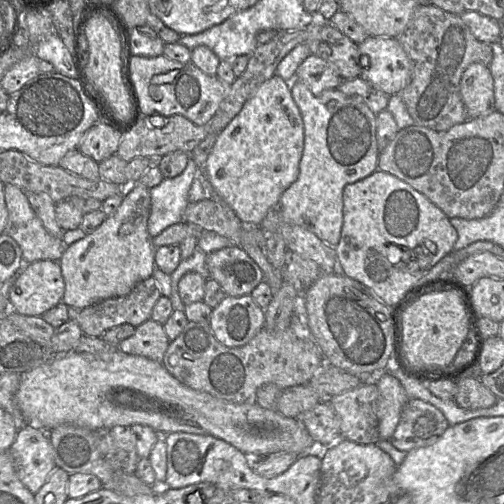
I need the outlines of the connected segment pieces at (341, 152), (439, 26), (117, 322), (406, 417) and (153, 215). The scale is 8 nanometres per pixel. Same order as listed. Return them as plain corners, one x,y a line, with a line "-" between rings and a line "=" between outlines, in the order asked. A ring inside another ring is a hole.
293,80
290,83
290,91
294,102
296,103
304,126
304,148
302,157
299,163
299,175
294,183
292,183
281,195
279,200
279,210
282,220
291,225
301,226
308,231
315,234
319,239
325,242
327,245
336,247
339,243
341,230
343,225
343,190
348,184
352,184
365,177
371,175
377,170
379,149
376,141
376,115
362,102
359,98
350,97
336,89
328,89
321,92
319,95
314,95
310,89
302,82
=
417,5
405,30
396,37
412,64
409,84
397,95
404,102
414,125
435,131
446,131
452,126
470,119
460,94
460,81
465,69
472,63
481,63
489,68
493,58
492,47
478,41
459,15
451,14
434,5
=
151,276
139,282
125,296
102,300
83,309
69,307
69,320
74,320
78,324
83,335
100,338
107,330
113,327
130,324
136,328
143,322
151,319
152,309
160,296
158,284
=
408,399
390,439
395,448
409,452
436,442
449,427
443,413
420,399
=
190,157
180,175
164,178
159,185
150,189
151,206
147,230
151,238
183,221
185,210
190,203
189,190
196,176
197,167

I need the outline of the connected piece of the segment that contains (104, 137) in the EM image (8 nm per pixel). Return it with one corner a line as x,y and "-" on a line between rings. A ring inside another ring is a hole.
100,120
84,134
78,150
99,163
116,154
121,136
120,132

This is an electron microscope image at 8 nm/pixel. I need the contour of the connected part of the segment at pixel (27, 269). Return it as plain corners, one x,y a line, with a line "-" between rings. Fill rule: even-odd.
58,261
24,264
9,291
9,307
25,316
39,317
62,302
65,283

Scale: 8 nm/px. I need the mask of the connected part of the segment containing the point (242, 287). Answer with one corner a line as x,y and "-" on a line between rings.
236,245
208,253
206,266
209,279
218,282
227,296
250,295
265,280
256,262

